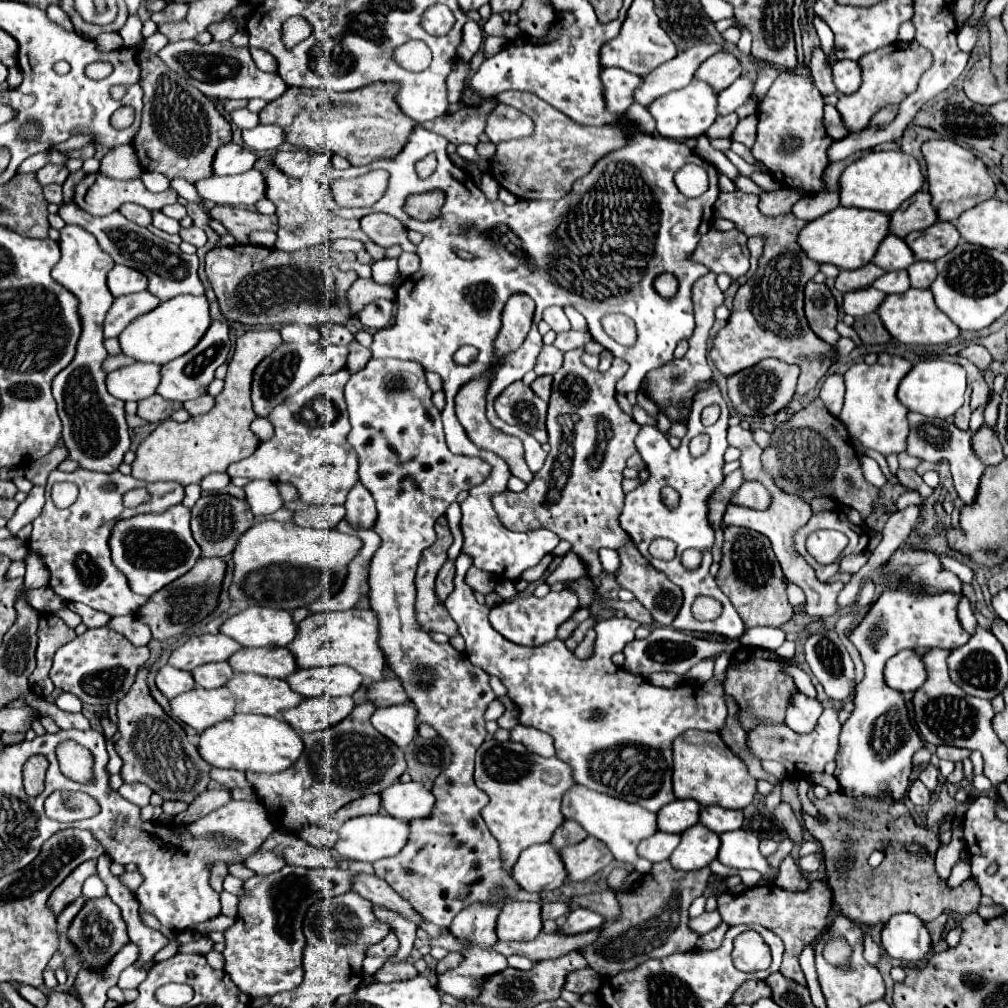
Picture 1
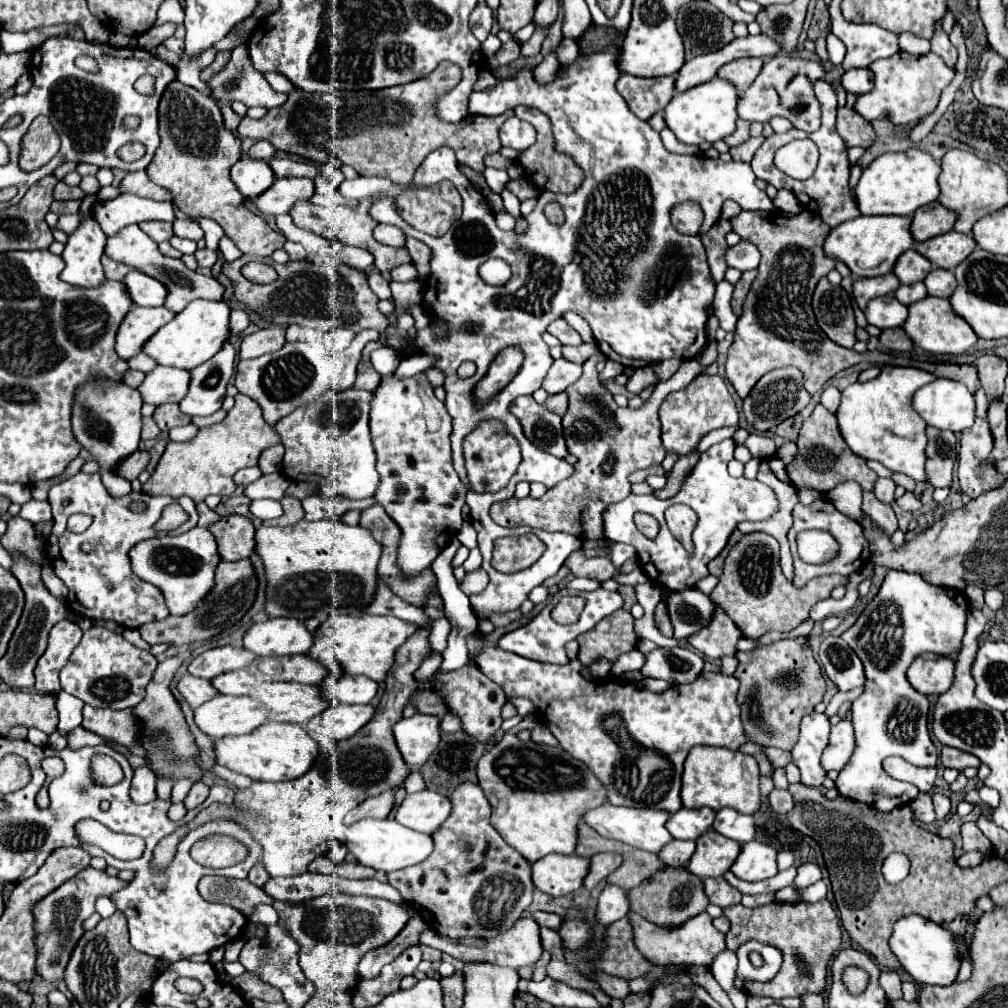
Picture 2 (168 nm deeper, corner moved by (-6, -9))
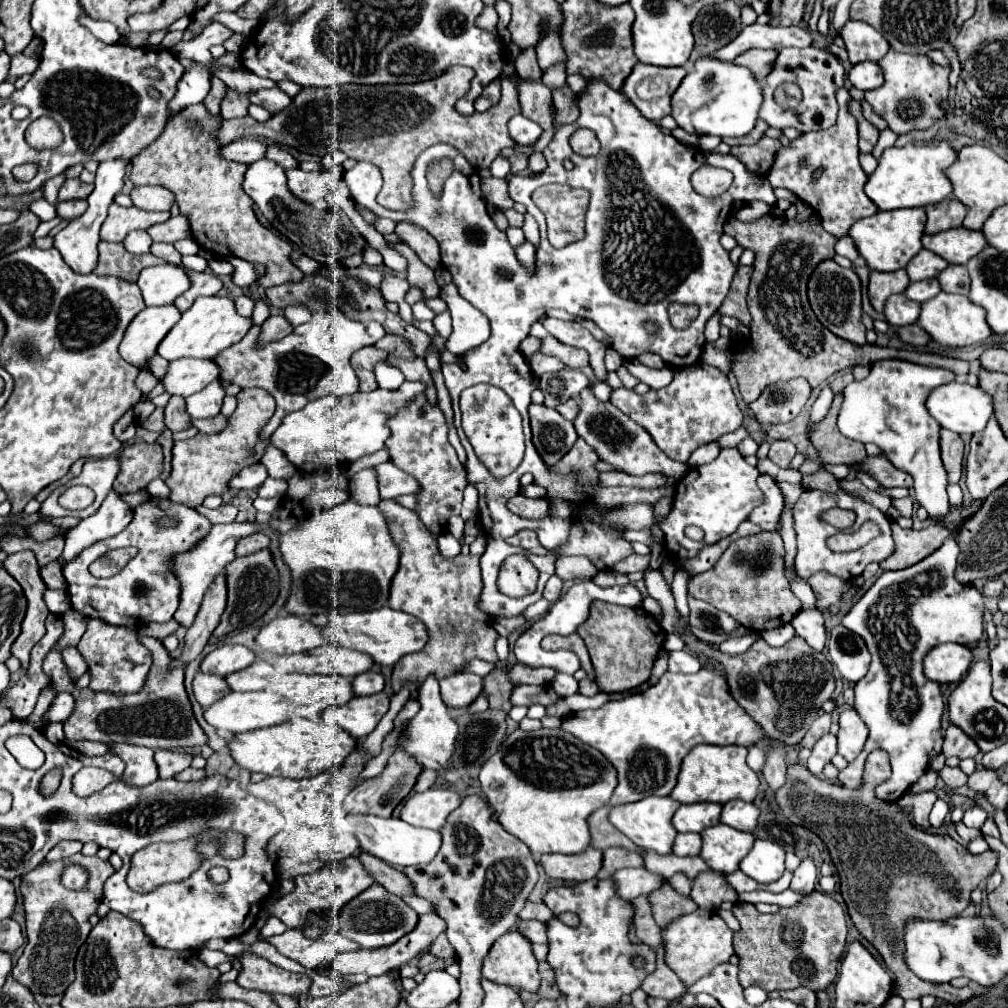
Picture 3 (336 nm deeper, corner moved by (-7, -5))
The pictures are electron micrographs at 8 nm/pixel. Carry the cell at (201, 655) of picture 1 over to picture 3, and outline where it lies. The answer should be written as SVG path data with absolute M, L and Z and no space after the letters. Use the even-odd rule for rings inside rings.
M223 645L223 647L217 647L215 651L211 651L203 659L201 671L227 677L229 673L249 667L251 663L255 663L255 659L257 659L257 655L243 645Z

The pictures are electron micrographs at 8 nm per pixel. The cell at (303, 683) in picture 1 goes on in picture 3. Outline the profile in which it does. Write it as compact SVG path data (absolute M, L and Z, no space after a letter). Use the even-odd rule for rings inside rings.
M371 669L367 673L361 673L353 679L355 697L369 697L375 693L384 693L385 679L377 669Z

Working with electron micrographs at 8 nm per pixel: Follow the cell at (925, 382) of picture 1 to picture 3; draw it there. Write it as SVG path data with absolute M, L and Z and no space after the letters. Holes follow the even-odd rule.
M951 381L951 383L945 383L945 385L937 387L929 395L927 409L939 421L939 425L943 429L949 429L949 431L959 433L959 435L973 435L973 433L985 429L987 421L991 419L991 415L993 415L993 401L991 401L989 393L985 393L979 387Z

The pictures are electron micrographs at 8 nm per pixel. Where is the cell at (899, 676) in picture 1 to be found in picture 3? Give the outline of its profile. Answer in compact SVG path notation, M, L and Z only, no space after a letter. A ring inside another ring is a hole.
M943 643L927 653L925 675L937 683L955 683L967 673L971 663L973 653L967 645Z

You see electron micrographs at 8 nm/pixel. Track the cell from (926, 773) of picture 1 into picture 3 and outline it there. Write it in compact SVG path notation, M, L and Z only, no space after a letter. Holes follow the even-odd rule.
M937 799L933 809L931 809L931 815L929 815L929 823L935 827L935 829L941 829L943 823L945 823L945 817L949 813L949 803L943 801L943 799Z

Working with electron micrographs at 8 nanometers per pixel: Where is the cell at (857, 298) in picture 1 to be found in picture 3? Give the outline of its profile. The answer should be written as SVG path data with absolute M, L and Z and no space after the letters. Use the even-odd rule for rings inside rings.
M905 295L889 297L889 301L887 301L887 305L885 305L887 323L893 325L893 327L917 323L919 313L921 313L921 303L911 301L911 299L907 299Z

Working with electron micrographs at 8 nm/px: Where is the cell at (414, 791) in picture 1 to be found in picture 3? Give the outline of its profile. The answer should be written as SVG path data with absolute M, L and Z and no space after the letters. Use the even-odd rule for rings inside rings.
M433 787L425 793L411 793L403 805L401 819L415 827L439 831L445 825L447 817L459 805L461 805L459 793L445 787Z

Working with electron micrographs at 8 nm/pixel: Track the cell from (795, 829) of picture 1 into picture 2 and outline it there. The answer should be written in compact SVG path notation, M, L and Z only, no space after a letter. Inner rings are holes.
M774 789L768 799L770 799L770 805L772 805L772 809L774 809L776 813L788 815L788 813L794 809L794 799L792 799L792 795L790 795L788 791L778 791L778 789Z

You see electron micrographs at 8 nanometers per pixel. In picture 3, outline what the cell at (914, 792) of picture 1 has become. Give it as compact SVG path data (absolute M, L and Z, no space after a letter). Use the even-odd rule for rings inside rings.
M923 791L923 793L905 793L897 803L899 807L911 807L913 809L913 821L917 827L921 829L929 829L929 811L933 807L933 803L937 801L935 791Z

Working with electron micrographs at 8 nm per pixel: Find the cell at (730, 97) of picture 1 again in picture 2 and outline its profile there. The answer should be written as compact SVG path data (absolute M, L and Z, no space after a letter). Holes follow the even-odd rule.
M780 53L764 63L756 81L740 95L740 105L736 107L740 119L746 121L760 121L766 123L772 115L786 117L796 129L806 133L814 133L820 127L820 103L812 93L812 83L822 79L826 73L824 65L818 61L796 59L792 55Z

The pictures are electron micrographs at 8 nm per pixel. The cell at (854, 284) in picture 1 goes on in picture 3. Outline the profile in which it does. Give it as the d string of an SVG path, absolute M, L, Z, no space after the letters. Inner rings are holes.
M871 271L871 279L869 279L869 299L875 311L883 311L885 301L895 295L895 293L903 293L909 285L909 277L907 271L891 271L891 273L881 273L881 271Z

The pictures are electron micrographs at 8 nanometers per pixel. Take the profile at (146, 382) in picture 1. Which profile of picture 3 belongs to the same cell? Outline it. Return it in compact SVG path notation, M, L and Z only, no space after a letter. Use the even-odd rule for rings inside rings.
M177 359L169 363L163 383L167 393L189 397L217 379L221 379L221 367L213 359Z

